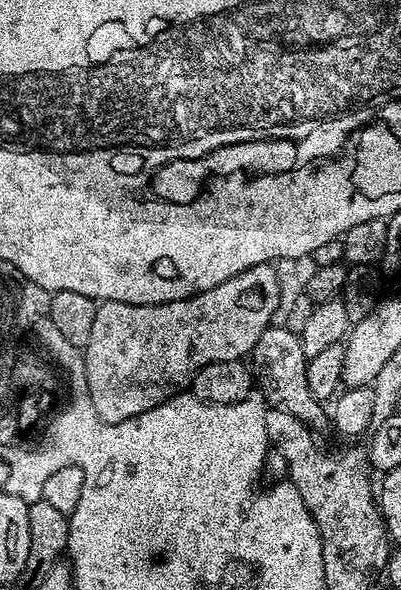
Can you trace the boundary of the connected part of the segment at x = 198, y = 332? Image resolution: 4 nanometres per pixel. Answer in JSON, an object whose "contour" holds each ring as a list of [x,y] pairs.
{"contour":[[[273,264],[248,267],[248,271],[240,271],[240,275],[236,275],[232,279],[224,279],[224,283],[220,283],[208,291],[197,293],[194,297],[180,299],[172,303],[133,305],[132,303],[116,303],[115,301],[101,302],[96,311],[96,320],[92,322],[92,336],[89,337],[84,350],[86,359],[86,382],[88,383],[88,391],[90,392],[92,407],[96,411],[96,415],[102,421],[118,425],[122,421],[132,419],[136,415],[140,415],[152,407],[166,404],[168,398],[174,396],[174,394],[179,391],[185,390],[187,386],[193,382],[196,374],[208,363],[216,363],[217,361],[237,361],[245,358],[256,347],[256,339],[260,339],[260,335],[264,335],[264,331],[275,320],[274,312],[279,312],[281,303],[280,279],[276,279],[276,268]]]}

